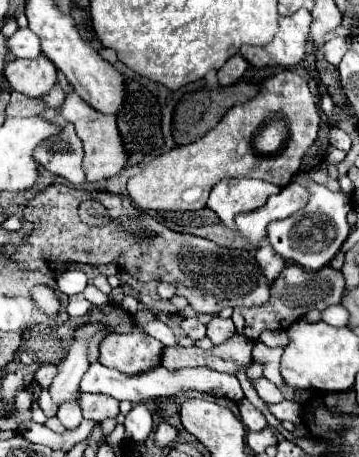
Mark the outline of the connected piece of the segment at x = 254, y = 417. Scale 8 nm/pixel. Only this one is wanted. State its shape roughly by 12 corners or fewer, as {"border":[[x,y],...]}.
{"border":[[246,398],[238,402],[240,418],[248,430],[268,426],[264,414]]}

